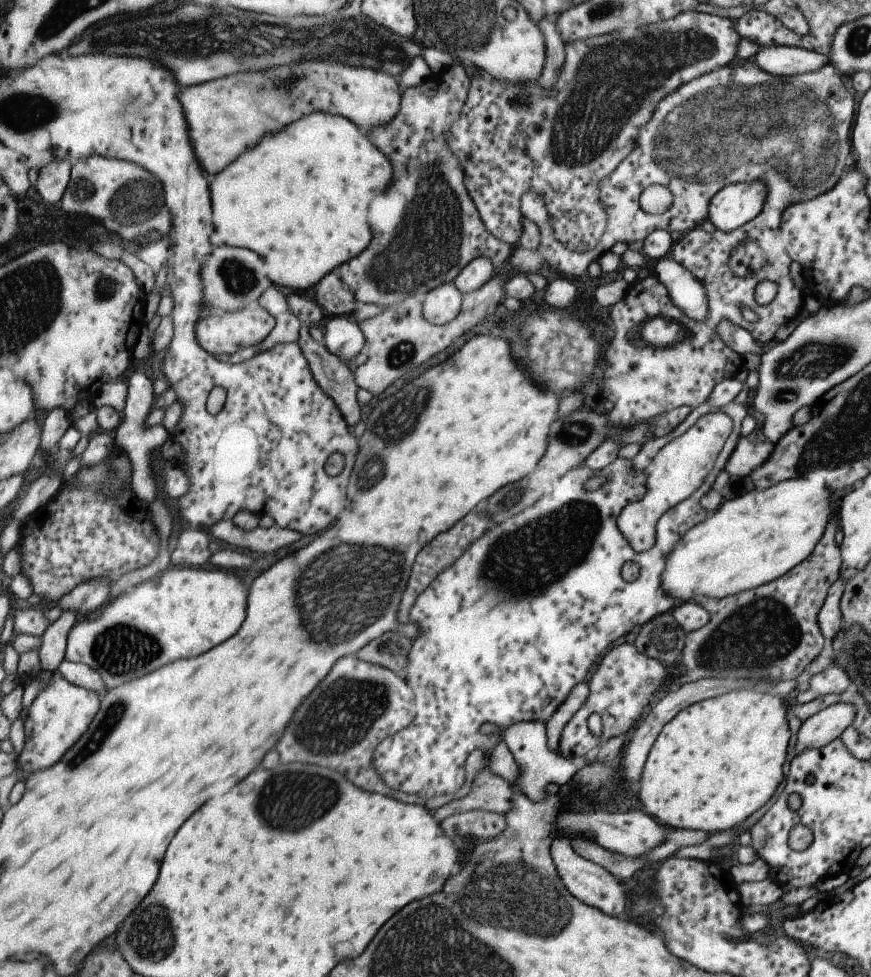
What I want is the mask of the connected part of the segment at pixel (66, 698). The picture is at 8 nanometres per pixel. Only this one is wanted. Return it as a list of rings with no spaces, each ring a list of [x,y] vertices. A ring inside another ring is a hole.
[[[53,672],[52,680],[29,707],[26,722],[26,743],[19,756],[21,768],[33,774],[37,770],[51,768],[65,752],[91,729],[102,707],[104,693],[83,688],[67,680],[61,673]]]

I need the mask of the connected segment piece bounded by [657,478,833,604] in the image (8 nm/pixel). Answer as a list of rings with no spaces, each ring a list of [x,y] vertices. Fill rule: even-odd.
[[[805,478],[785,480],[767,490],[745,492],[737,498],[723,502],[715,510],[715,514],[711,514],[707,520],[685,532],[685,536],[682,536],[679,544],[675,546],[673,556],[669,556],[664,562],[661,576],[657,574],[659,586],[669,596],[673,596],[677,604],[681,604],[683,601],[696,600],[699,596],[718,599],[749,588],[757,588],[759,584],[767,584],[783,576],[787,570],[791,570],[811,554],[831,514],[833,514],[831,492],[825,486],[823,488],[815,486]]]

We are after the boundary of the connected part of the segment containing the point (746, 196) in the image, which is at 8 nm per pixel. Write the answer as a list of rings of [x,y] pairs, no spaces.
[[[766,182],[729,183],[708,202],[708,218],[715,229],[729,232],[759,214],[766,197]]]

